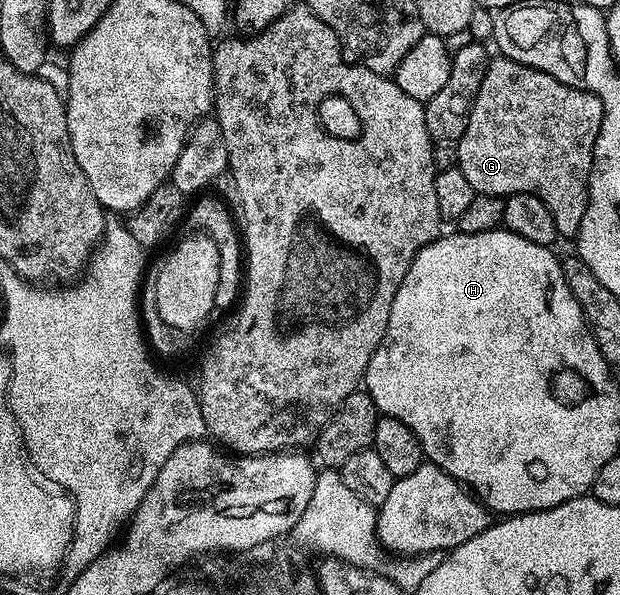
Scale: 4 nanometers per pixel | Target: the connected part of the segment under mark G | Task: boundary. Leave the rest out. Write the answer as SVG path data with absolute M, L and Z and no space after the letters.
M503 55L490 59L469 115L469 125L455 141L455 166L471 182L474 193L504 198L531 194L551 210L558 237L576 237L589 201L589 175L595 142L603 126L603 102L596 92L559 82L551 74Z

